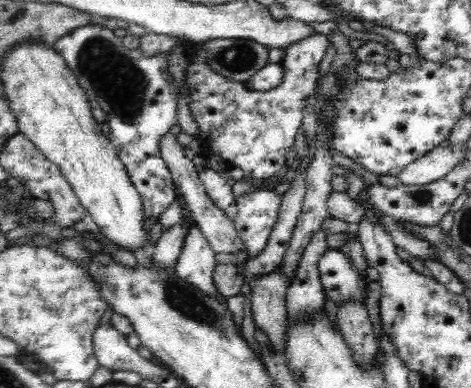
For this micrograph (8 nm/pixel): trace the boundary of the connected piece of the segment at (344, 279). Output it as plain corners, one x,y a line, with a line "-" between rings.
327,248
318,260
322,290
333,302
357,300
358,304
365,300
365,288
359,272
362,271
353,263
352,256
340,248

